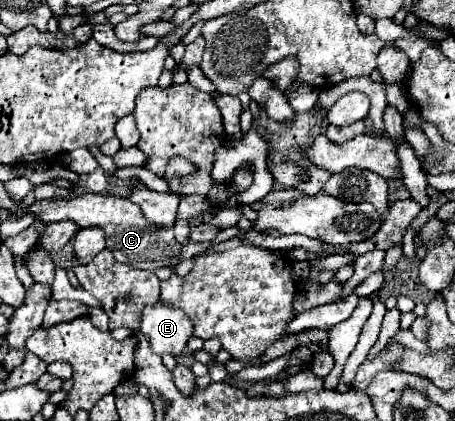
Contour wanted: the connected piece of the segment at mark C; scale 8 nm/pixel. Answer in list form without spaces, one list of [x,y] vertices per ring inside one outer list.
[[[83,194],[73,200],[37,200],[27,212],[39,214],[39,220],[51,224],[55,220],[71,220],[79,228],[99,228],[105,232],[107,248],[119,262],[127,262],[135,268],[155,270],[159,266],[175,268],[179,262],[181,244],[175,240],[171,228],[155,228],[141,218],[139,206],[121,196],[103,196],[103,194]]]

